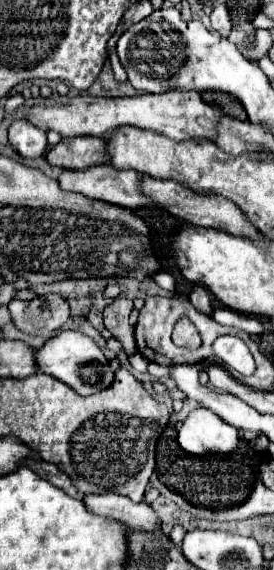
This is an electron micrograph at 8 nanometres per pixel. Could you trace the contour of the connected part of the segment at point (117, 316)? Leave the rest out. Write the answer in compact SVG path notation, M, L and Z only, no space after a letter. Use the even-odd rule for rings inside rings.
M116 297L112 305L104 309L104 325L106 329L124 345L126 351L134 351L134 335L132 327L128 325L128 317L132 311L132 301L128 297Z

